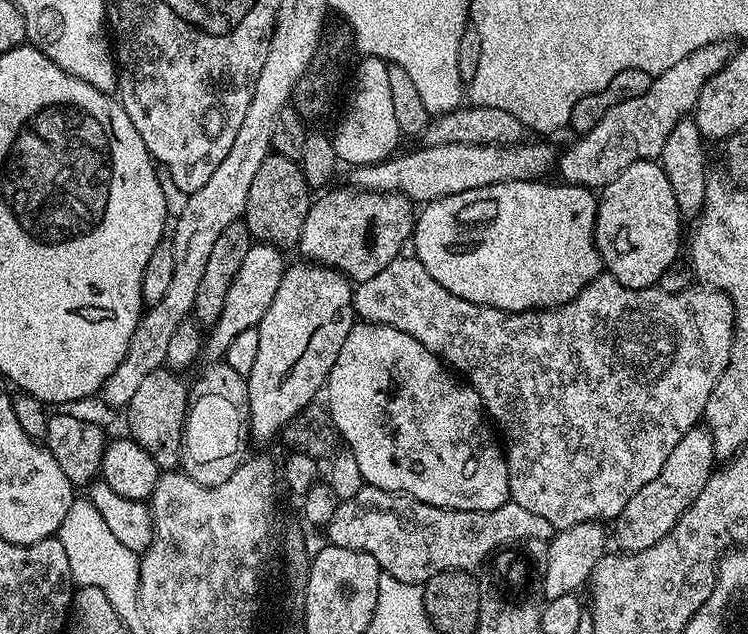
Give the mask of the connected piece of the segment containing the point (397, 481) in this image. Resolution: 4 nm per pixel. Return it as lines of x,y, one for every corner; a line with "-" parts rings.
367,322
353,324
350,334
346,334
346,342
342,342
342,350
338,350
338,362
334,362
328,375
326,396
327,392
326,407
332,415
334,426
337,427
339,439
346,445
347,451
352,452
354,459
358,461
358,470
362,470
365,485
381,488
387,492
398,492
401,496
412,496
415,500
421,500
430,506
453,508
454,510
474,510
475,512
498,510
498,506
509,503
508,457
485,413
482,398
463,379
453,375
439,356
426,350
426,346
422,346
422,342
418,342
410,334
385,324

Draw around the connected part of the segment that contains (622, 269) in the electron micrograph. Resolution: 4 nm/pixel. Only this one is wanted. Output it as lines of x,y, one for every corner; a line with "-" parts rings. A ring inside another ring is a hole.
639,160
634,162
634,166
626,166
626,170
622,170
614,182
603,188
596,202
596,249
607,275
613,276
627,288
659,285
666,266
673,264
682,252
680,220
682,213
678,210
670,178
666,178
662,166
656,160

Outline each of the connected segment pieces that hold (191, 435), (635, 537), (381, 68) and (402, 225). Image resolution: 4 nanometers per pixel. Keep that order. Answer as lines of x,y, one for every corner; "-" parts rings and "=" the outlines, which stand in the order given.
212,362
212,365
197,378
196,381
191,381
190,391
188,394
188,416
184,419
184,454
182,461
183,471
188,473
190,478
194,478
194,482
202,482
202,486
218,486
222,482
226,482
230,478
230,474
234,474
234,470
238,470
238,466
243,464
246,457
249,455
248,449
249,440
248,430
248,382
245,376
238,374
238,370
230,370
230,366
223,362
=
697,426
691,428
686,434
682,434
682,442
674,446
670,458
666,458
666,466
662,466
662,474
654,478
654,482
646,482
630,502
620,511
614,521
616,527
617,549
625,553
641,552
654,542
666,538
670,530
682,518
682,514
702,494
706,482
710,479
718,461
714,454
714,442
707,427
=
364,56
361,61
356,68
356,89
352,92
352,101
349,102
336,132
331,133
337,161
344,163
345,160
348,166
380,164
397,151
396,143
402,140
398,121
394,118
388,64
376,56
=
333,187
313,199
302,226
298,252
305,261
337,268
349,280
361,284
366,278
374,278
378,270
386,270
405,251
416,227
417,213
413,201
400,192
366,192
347,187

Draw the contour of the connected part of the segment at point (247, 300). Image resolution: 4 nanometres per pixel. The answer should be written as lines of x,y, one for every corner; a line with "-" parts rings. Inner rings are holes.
253,243
250,254
246,254
238,275
230,285
226,294
226,306
222,306
222,314
216,324
211,325
206,336
206,352
212,358
222,358
242,330
250,330
259,324
262,314
270,310
270,302
274,302
274,293
278,290
278,282
282,282
282,274
286,267
285,253
272,244

